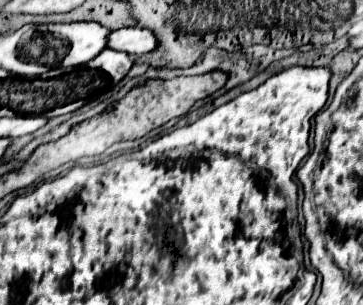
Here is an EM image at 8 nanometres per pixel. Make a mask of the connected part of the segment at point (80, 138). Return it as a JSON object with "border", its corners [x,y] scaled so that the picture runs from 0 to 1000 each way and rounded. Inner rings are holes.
{"border":[[[590,230],[590,236],[556,243],[556,249],[496,249],[479,262],[408,262],[402,275],[375,282],[336,334],[325,334],[298,367],[281,367],[281,374],[259,380],[253,393],[237,393],[237,400],[204,413],[193,426],[193,439],[165,459],[99,485],[99,498],[83,511],[88,544],[99,564],[110,557],[110,570],[116,570],[121,557],[149,557],[149,551],[160,551],[182,531],[204,531],[226,511],[270,511],[320,466],[380,459],[380,452],[402,446],[408,433],[419,433],[424,420],[457,407],[463,393],[507,380],[545,328],[606,295],[617,282],[623,256],[628,249],[617,236]]]}

